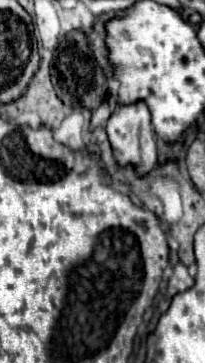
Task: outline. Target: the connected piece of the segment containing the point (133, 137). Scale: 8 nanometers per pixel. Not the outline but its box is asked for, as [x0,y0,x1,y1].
[106,103,158,177]

